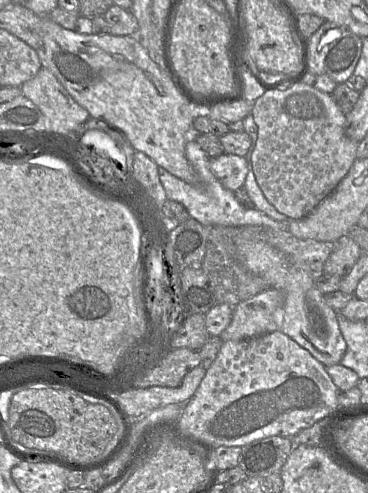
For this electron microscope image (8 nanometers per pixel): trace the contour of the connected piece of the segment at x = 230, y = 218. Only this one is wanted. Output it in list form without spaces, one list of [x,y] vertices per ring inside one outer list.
[[[251,113],[243,119],[243,124],[244,131],[251,138],[251,145],[245,155],[248,173],[243,186],[255,205],[254,209],[248,209],[242,206],[237,201],[234,192],[222,186],[209,168],[209,158],[213,157],[209,157],[206,152],[200,148],[194,138],[192,138],[192,134],[189,136],[188,141],[185,144],[185,154],[193,168],[198,173],[198,183],[189,184],[172,175],[166,169],[158,166],[160,181],[164,187],[167,199],[181,203],[188,211],[189,216],[205,227],[265,226],[276,230],[288,230],[290,219],[286,215],[278,212],[274,206],[268,202],[260,189],[253,172],[251,154],[257,141],[258,128]]]

